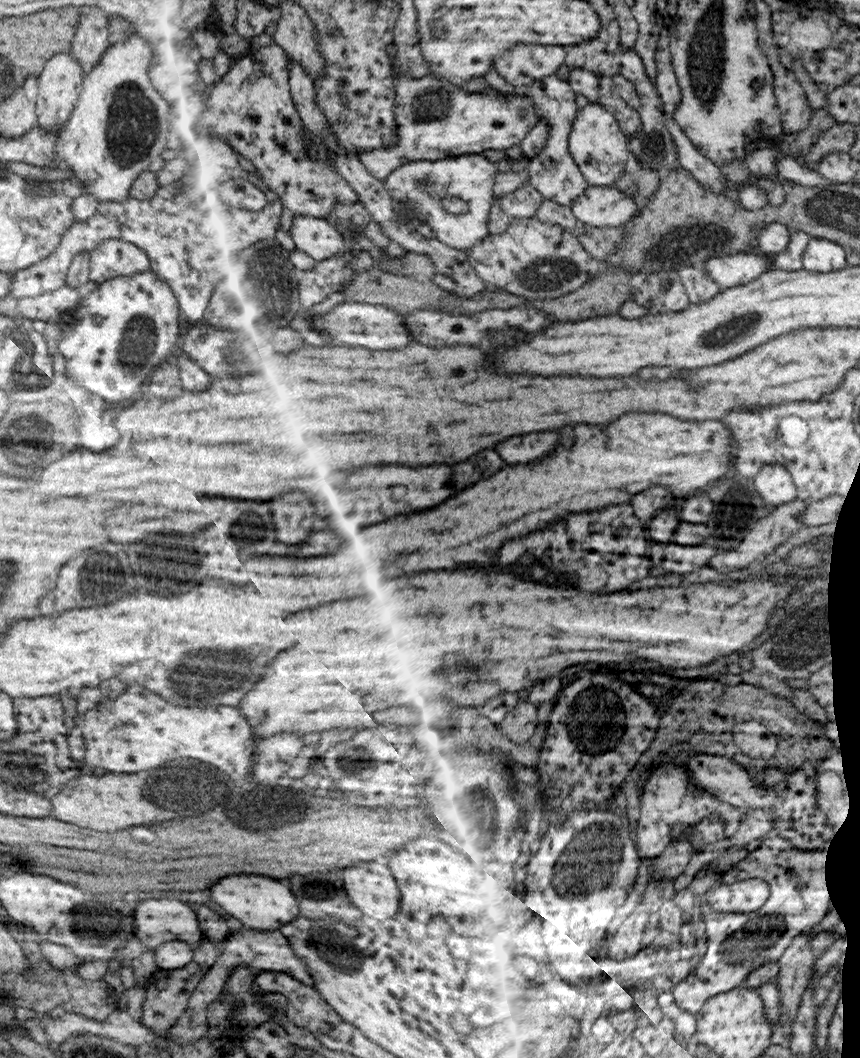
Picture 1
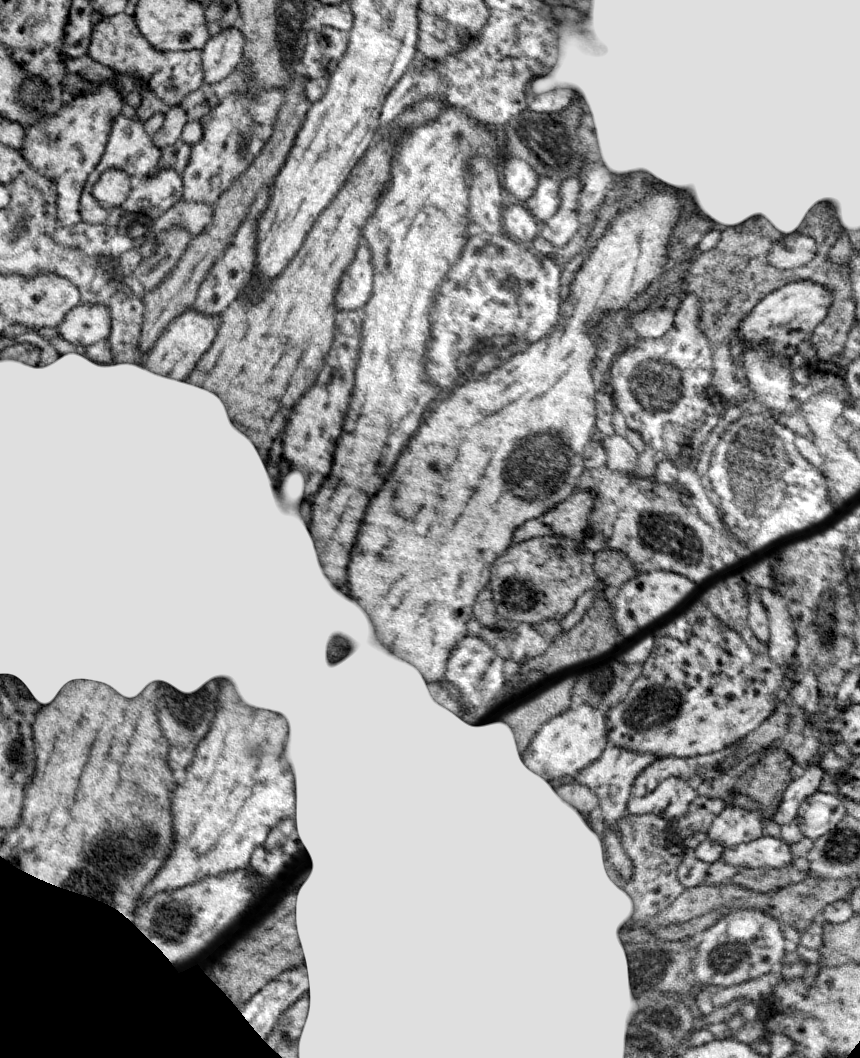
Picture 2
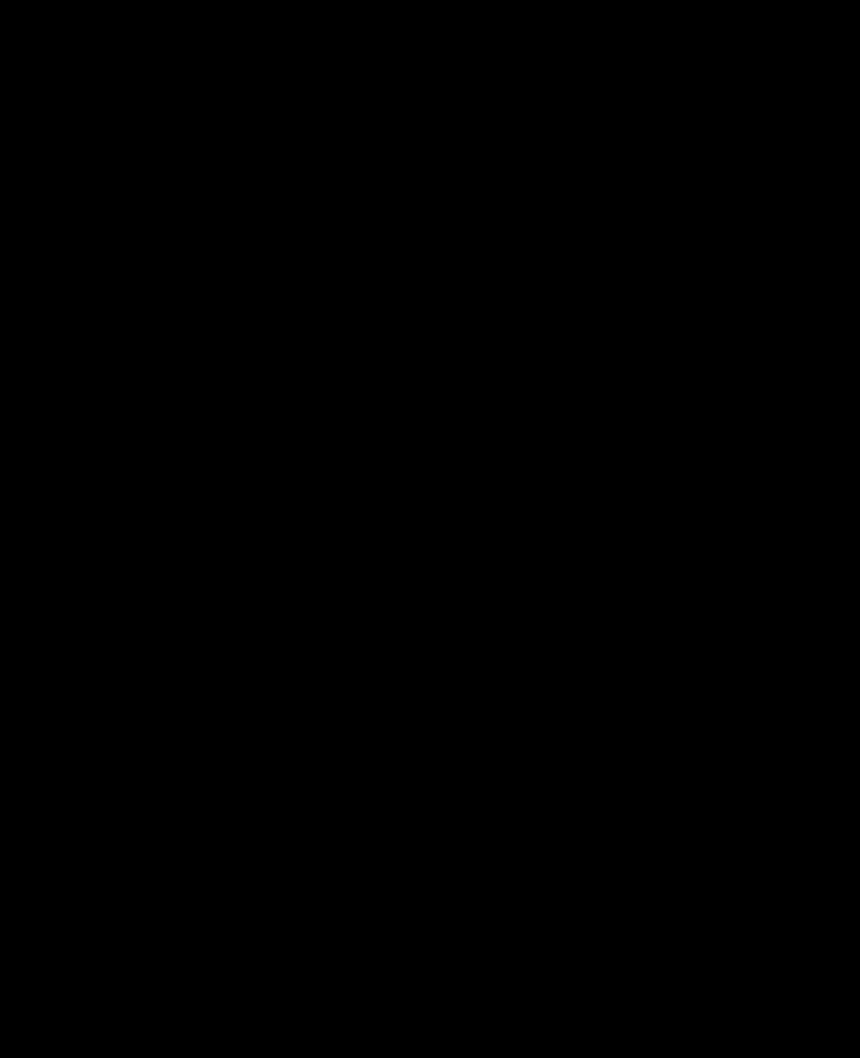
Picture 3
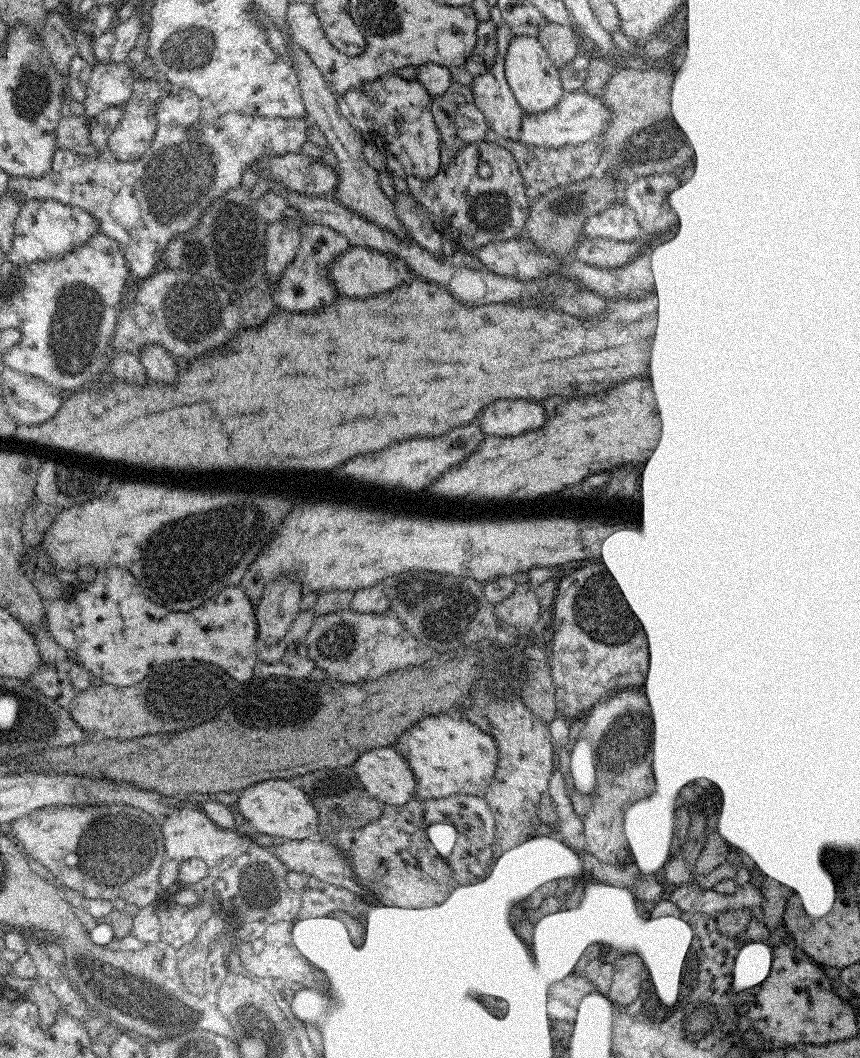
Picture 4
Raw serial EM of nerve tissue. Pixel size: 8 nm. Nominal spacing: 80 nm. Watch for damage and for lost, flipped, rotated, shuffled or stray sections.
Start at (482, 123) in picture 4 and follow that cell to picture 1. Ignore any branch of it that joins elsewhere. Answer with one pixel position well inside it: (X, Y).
(523, 204)

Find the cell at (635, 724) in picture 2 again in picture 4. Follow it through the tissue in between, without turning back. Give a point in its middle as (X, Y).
(683, 1022)

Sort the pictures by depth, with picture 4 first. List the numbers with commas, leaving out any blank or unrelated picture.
4, 1, 2

